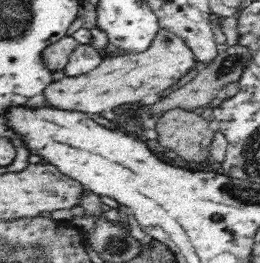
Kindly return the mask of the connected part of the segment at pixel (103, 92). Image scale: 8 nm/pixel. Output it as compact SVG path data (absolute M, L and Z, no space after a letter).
M160 28L148 50L108 58L91 72L76 77L64 76L53 81L45 90L45 97L54 109L85 112L91 116L121 105L139 103L149 95L159 95L165 89L170 89L182 76L195 68L196 64L193 48L189 48L173 30Z

